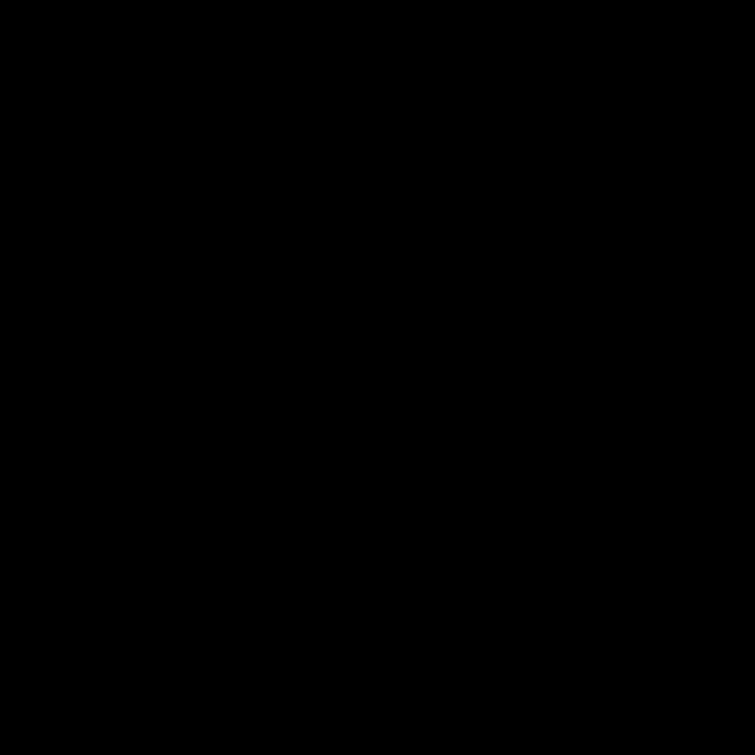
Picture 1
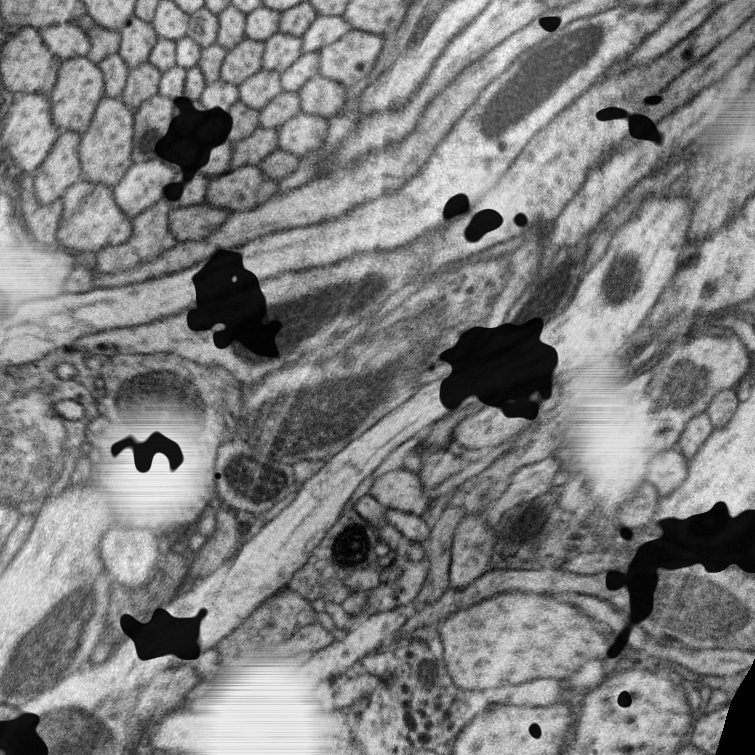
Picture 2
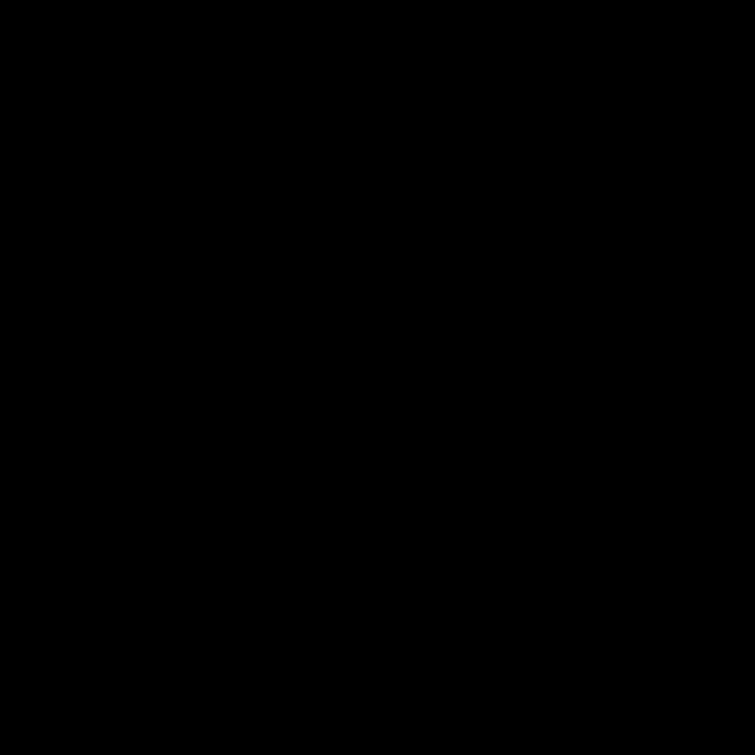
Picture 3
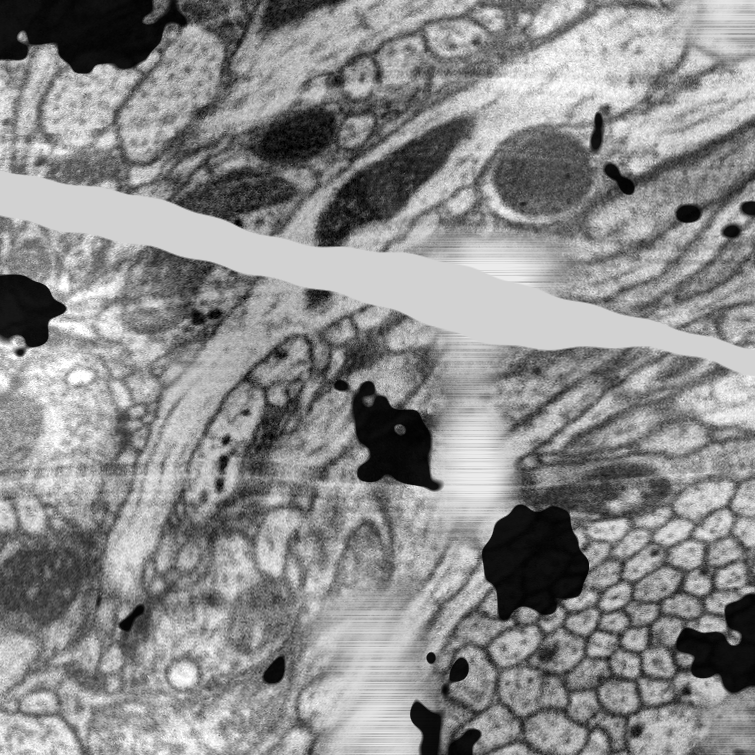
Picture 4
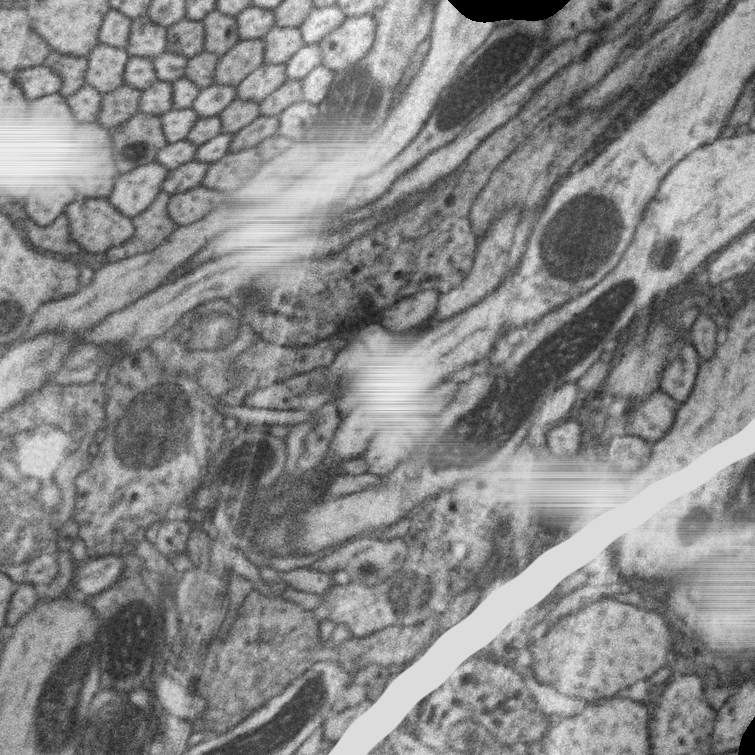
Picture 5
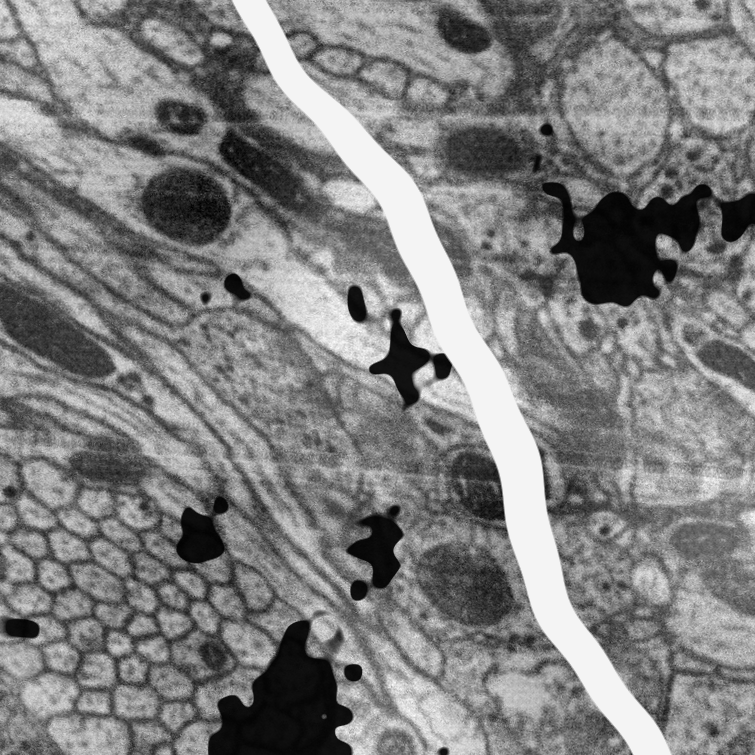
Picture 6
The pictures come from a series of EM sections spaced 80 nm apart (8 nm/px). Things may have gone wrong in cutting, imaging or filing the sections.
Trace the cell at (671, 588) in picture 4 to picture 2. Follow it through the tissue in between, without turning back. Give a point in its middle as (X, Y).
(246, 58)

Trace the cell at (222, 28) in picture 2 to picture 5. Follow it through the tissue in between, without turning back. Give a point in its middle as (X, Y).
(221, 32)

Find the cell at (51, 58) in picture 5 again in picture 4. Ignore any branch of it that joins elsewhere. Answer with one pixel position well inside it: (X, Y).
(614, 728)

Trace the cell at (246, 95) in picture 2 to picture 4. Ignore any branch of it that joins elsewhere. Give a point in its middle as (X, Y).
(638, 566)

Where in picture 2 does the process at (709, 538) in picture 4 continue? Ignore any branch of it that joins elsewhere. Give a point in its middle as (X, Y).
(325, 30)

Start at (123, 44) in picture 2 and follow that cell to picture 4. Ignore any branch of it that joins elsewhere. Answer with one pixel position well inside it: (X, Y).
(618, 696)

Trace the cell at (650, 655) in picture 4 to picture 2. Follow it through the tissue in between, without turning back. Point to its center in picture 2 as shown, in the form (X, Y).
(170, 21)

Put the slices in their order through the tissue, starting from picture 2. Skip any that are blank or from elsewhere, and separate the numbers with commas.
2, 6, 5, 4

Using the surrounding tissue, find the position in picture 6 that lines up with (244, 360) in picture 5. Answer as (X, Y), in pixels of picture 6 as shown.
(384, 504)

